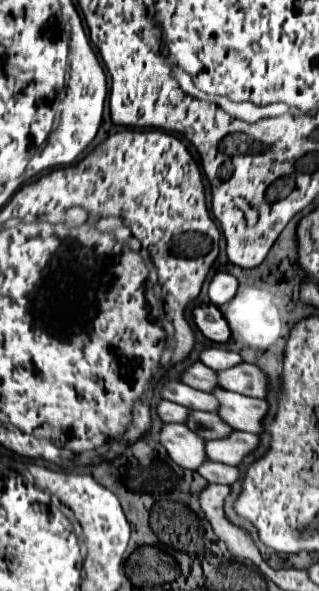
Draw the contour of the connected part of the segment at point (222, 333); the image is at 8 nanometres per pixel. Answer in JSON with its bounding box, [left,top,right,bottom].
[193,304,231,344]

